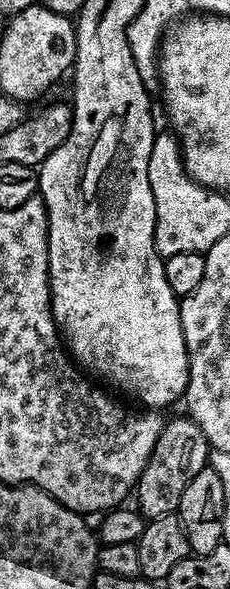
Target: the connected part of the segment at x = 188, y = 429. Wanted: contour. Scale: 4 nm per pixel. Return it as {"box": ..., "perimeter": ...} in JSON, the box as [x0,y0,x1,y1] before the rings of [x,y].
{"box":[135,415,210,519],"perimeter":[[[181,415],[173,421],[165,420],[164,430],[158,435],[158,443],[154,443],[154,451],[142,475],[136,480],[135,508],[148,519],[176,513],[190,479],[194,479],[194,475],[198,475],[198,471],[209,464],[209,452],[210,446],[206,435],[202,435],[202,427],[198,427],[198,423],[194,423],[191,417]]]}

